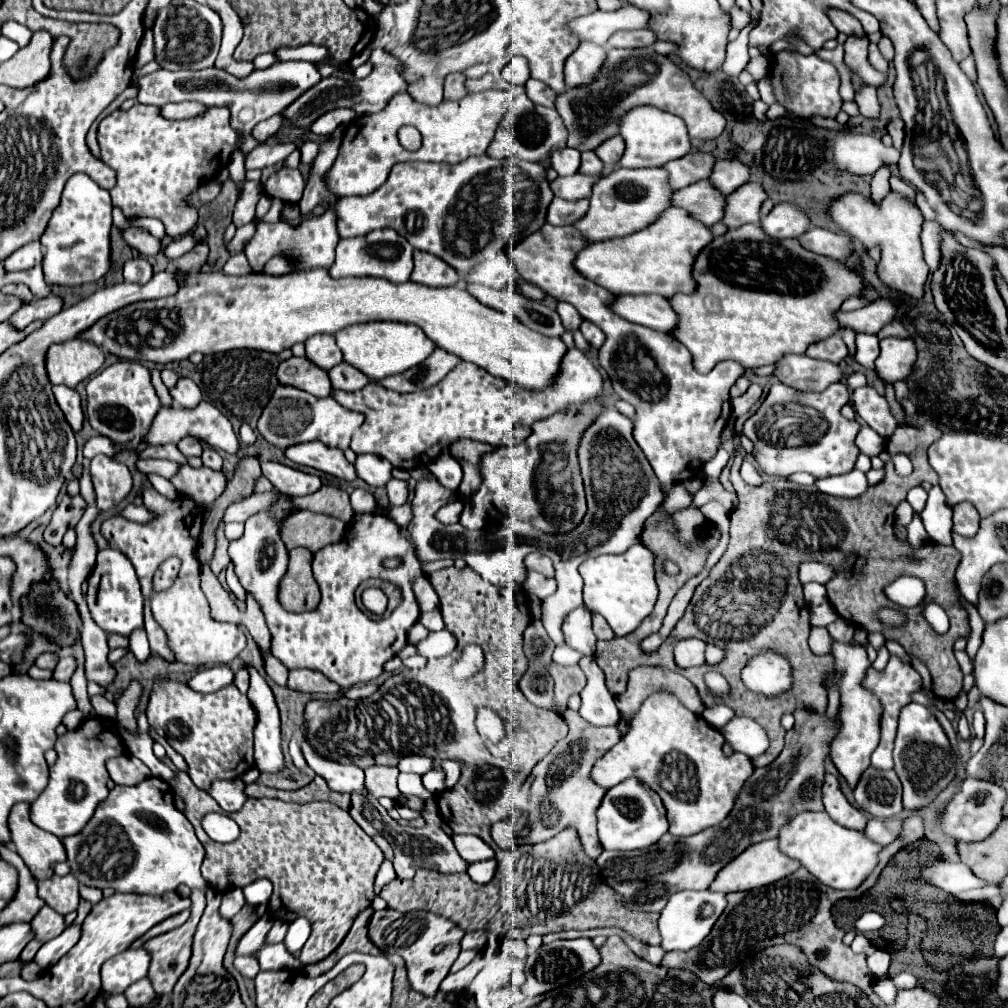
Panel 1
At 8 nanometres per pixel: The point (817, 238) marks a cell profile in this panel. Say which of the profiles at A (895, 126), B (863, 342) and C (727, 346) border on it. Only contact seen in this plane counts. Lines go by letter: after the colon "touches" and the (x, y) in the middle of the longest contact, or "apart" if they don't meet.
A: apart
B: apart
C: touches (818, 253)

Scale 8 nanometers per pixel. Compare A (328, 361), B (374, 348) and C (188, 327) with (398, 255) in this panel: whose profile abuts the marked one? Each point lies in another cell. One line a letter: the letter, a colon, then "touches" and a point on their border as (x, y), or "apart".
A: apart
B: apart
C: touches (367, 276)

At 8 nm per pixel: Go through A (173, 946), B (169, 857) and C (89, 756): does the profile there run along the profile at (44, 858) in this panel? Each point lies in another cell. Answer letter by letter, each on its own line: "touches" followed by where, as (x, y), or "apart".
A: apart
B: touches (64, 848)
C: touches (40, 827)

